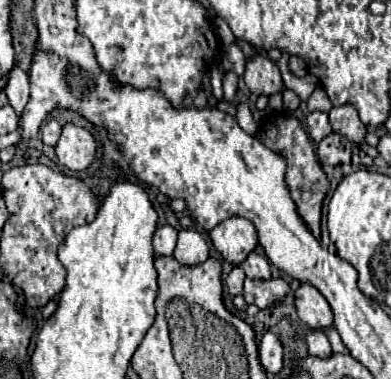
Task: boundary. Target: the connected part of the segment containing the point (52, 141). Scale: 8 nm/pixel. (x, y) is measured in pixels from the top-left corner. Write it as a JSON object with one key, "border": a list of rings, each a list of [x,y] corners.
{"border":[[[49,119],[43,127],[41,127],[41,135],[43,135],[43,143],[55,147],[59,137],[61,137],[61,125],[55,119]]]}

